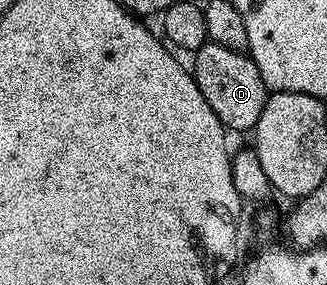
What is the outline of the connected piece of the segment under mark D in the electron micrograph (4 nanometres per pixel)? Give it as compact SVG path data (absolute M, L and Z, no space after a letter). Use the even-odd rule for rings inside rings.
M207 40L193 54L192 61L194 81L200 87L200 95L208 99L208 107L216 111L216 119L220 119L223 127L227 130L253 130L264 111L268 96L264 79L260 79L260 67L256 67L254 60L246 53L228 51L228 47L220 47L220 43Z

